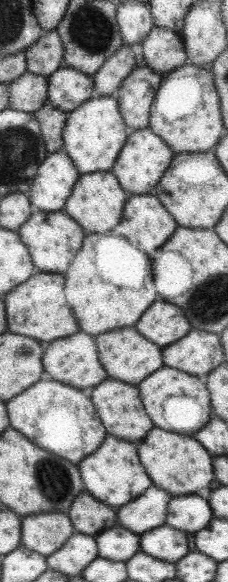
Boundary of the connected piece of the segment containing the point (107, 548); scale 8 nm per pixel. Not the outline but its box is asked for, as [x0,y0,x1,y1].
[94,525,139,562]

